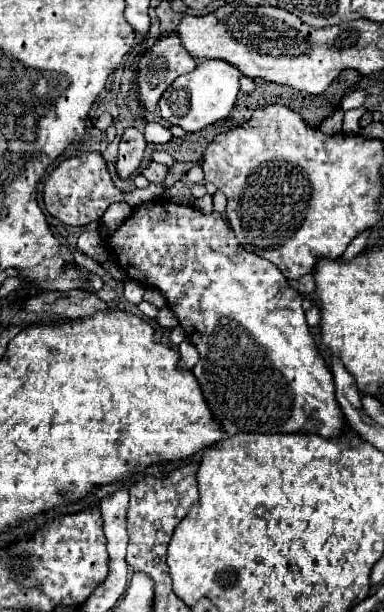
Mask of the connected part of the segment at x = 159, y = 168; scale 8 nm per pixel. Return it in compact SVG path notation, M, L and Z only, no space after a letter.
M152 162L146 170L142 170L142 174L148 178L148 182L152 184L164 184L164 178L168 174L168 168L158 164L158 162Z

